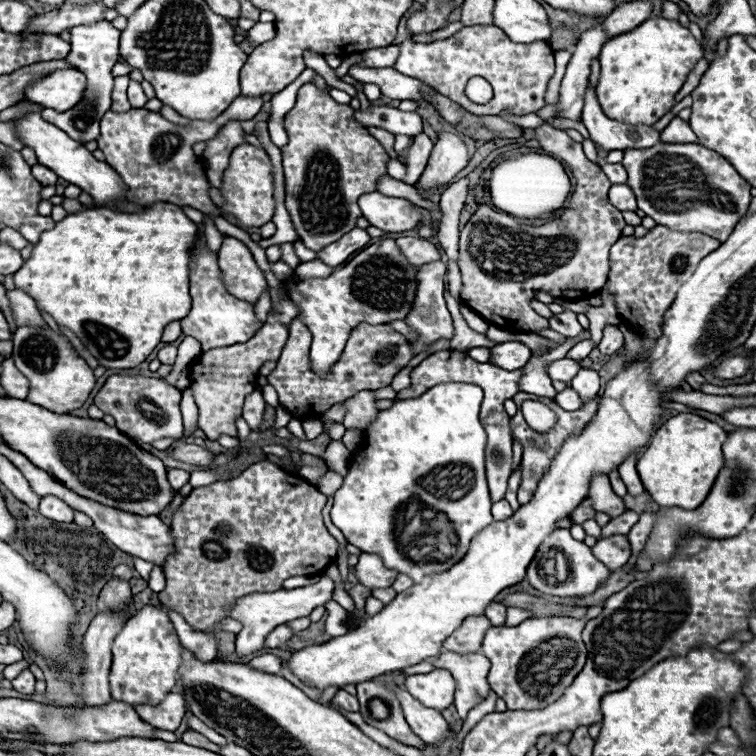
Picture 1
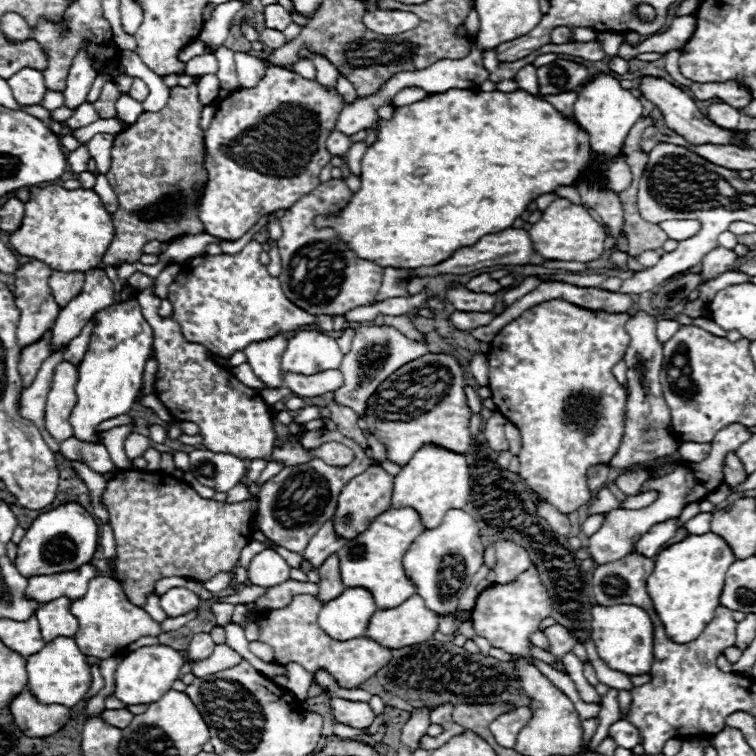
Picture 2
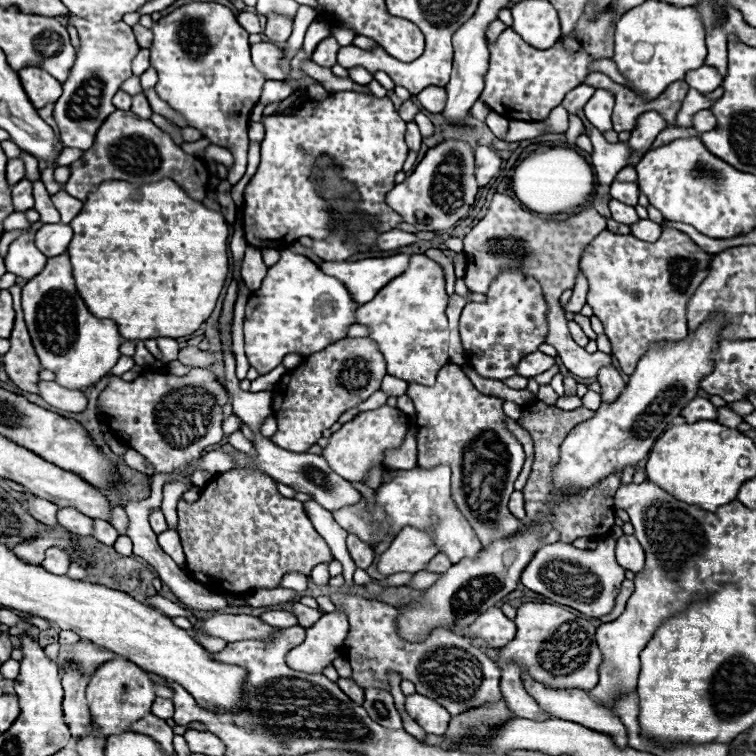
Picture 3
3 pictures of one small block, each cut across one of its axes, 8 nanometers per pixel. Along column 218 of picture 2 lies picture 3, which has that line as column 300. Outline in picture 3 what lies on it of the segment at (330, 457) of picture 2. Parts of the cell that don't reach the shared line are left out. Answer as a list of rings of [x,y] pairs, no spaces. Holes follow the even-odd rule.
[[[342,338],[340,342],[326,346],[322,352],[304,358],[296,370],[284,374],[274,386],[272,414],[278,422],[278,432],[270,440],[284,450],[308,450],[342,412],[360,406],[374,392],[378,392],[384,376],[384,358],[370,338]]]

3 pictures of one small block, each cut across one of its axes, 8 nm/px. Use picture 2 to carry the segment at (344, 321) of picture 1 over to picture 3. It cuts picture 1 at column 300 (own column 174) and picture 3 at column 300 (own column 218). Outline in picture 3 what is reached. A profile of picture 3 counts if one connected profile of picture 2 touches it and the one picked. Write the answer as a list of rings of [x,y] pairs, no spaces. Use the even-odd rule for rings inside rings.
[[[285,249],[280,253],[280,260],[268,269],[261,287],[252,292],[246,304],[243,323],[246,358],[250,366],[254,366],[260,374],[268,374],[282,362],[286,354],[300,352],[300,356],[310,356],[314,352],[320,352],[328,344],[338,342],[346,336],[346,328],[352,324],[352,314],[356,312],[356,308],[358,306],[352,304],[352,298],[344,284],[340,284],[340,280],[324,274],[309,258]]]

